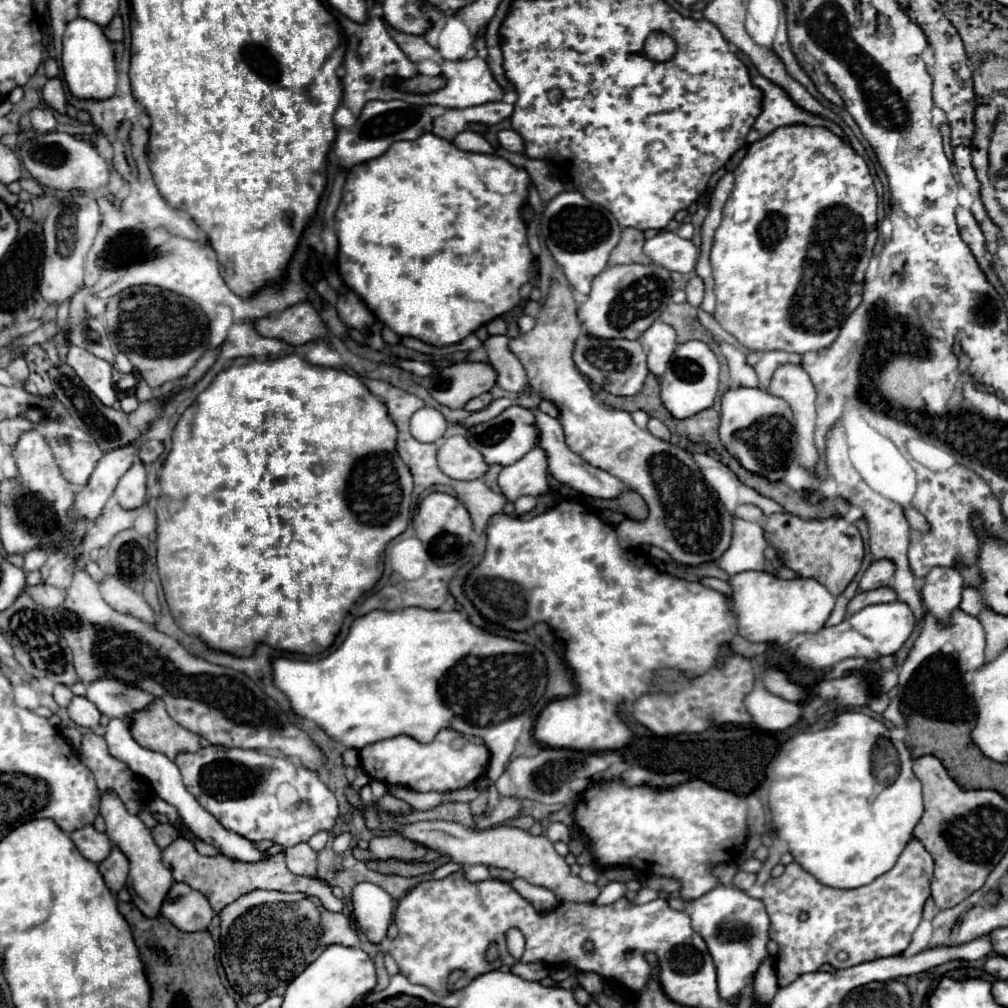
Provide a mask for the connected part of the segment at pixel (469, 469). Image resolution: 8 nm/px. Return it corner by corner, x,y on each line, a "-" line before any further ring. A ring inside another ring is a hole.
460,435
448,437
438,449
438,467
452,479
480,479
488,471
482,455

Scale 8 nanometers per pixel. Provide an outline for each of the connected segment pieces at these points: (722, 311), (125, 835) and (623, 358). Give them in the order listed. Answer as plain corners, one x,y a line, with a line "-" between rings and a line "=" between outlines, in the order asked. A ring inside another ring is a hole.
790,125
790,129
778,129
778,133
770,133
770,137
764,137
758,141
758,145
750,145
746,151
746,157
740,161
740,165
734,169
734,191
728,197
722,213
722,223
714,233
712,249
710,249
710,265
712,275
716,281
716,309
714,319
732,333
742,345
746,345
752,351
788,351
788,353
808,353
808,351
820,351
834,343
838,337
842,321
860,305
862,301
862,289
864,289
864,269
868,267
868,261
872,257
872,249
878,239
876,231
876,189
872,183
872,175
868,171
866,161
840,137
830,133
822,127
806,127
806,125
=
104,791
100,801
100,815
106,821
106,835
110,841
128,857
130,861
130,873
128,873
128,889
132,893
132,899
136,907
146,913
146,917
158,915
158,909
162,905
162,897
166,897
170,885
174,883
174,877
168,867
162,865
162,851
154,843
150,829
138,819
138,815
132,815
126,811
124,803
114,791
=
582,335
574,347
574,363
582,375
600,385
612,395
634,395
642,389
644,379
648,375
646,369
646,353
638,341
614,339
614,341
598,341
594,337

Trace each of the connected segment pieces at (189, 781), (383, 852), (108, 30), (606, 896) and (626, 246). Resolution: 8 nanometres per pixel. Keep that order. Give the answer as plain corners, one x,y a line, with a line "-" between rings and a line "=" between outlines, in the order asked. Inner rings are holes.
208,745
196,753
178,753
176,765
182,773
186,789
196,797
196,801
216,817
216,821
248,841
268,839
280,843
284,849
308,841
318,831
330,831
338,817
338,801
334,793
318,779
316,773
310,773
298,763
290,763
282,757
272,757
254,749
226,749
=
378,835
374,839
370,839
370,853
374,855
374,859
378,861
386,861
386,859
398,859
398,861
418,861
426,855
426,847
408,841
400,835
=
116,15
114,19
112,19
112,23
108,25
108,27
104,27
104,35
108,37
108,41
122,41
122,19
120,19
120,15
=
608,883
608,885
602,889
602,893
598,895
596,903
598,903
598,905
610,905
610,903
622,899
622,897
624,897
624,891
626,891
624,883
=
622,229
620,243
610,253
608,265
622,265
622,263
648,265
650,259
642,253
642,241
646,241
642,231
638,231
638,229

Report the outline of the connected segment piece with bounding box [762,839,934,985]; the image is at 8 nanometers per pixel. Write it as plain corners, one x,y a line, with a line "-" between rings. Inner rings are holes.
914,839
904,847
890,871
856,889
826,887
798,863
786,865
780,877
772,877
764,885
766,893
762,899
772,921
772,939
780,945
776,961
778,985
788,985
804,973
818,971
824,963
830,963
834,969
846,969
900,955
910,945
912,933
922,919
924,901
930,897
932,871
934,861
930,853
-
838,951
846,951
848,959
838,961

